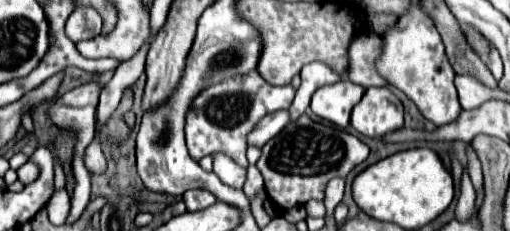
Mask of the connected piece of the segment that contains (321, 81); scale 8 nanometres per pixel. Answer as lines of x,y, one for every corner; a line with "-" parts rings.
309,63
301,69
301,87
297,89
295,101
291,103
289,111
291,111
291,119
297,119
301,113
305,113
305,109
309,107
311,95
323,87
323,85
331,85
341,81
341,75
337,71
333,71
329,65
325,63

